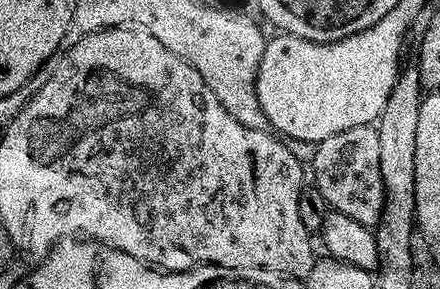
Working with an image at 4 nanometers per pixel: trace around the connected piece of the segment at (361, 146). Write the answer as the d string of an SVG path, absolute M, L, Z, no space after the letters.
M374 127L351 129L350 132L339 133L330 140L321 142L314 151L314 159L311 170L315 172L315 186L329 207L336 213L351 216L353 220L359 221L364 226L376 227L385 213L386 192L383 184L382 168L380 167L380 145L379 136Z

